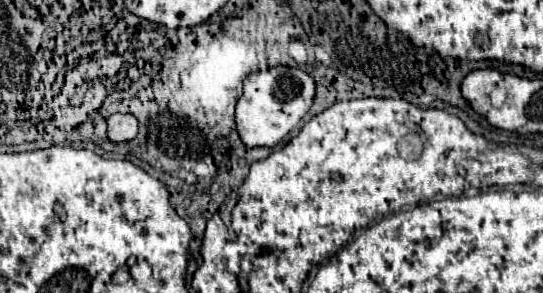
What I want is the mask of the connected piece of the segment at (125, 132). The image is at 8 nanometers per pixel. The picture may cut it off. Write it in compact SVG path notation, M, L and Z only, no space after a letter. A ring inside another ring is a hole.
M115 113L107 119L107 123L109 123L107 135L111 141L117 141L117 143L131 141L139 131L139 121L131 113Z

